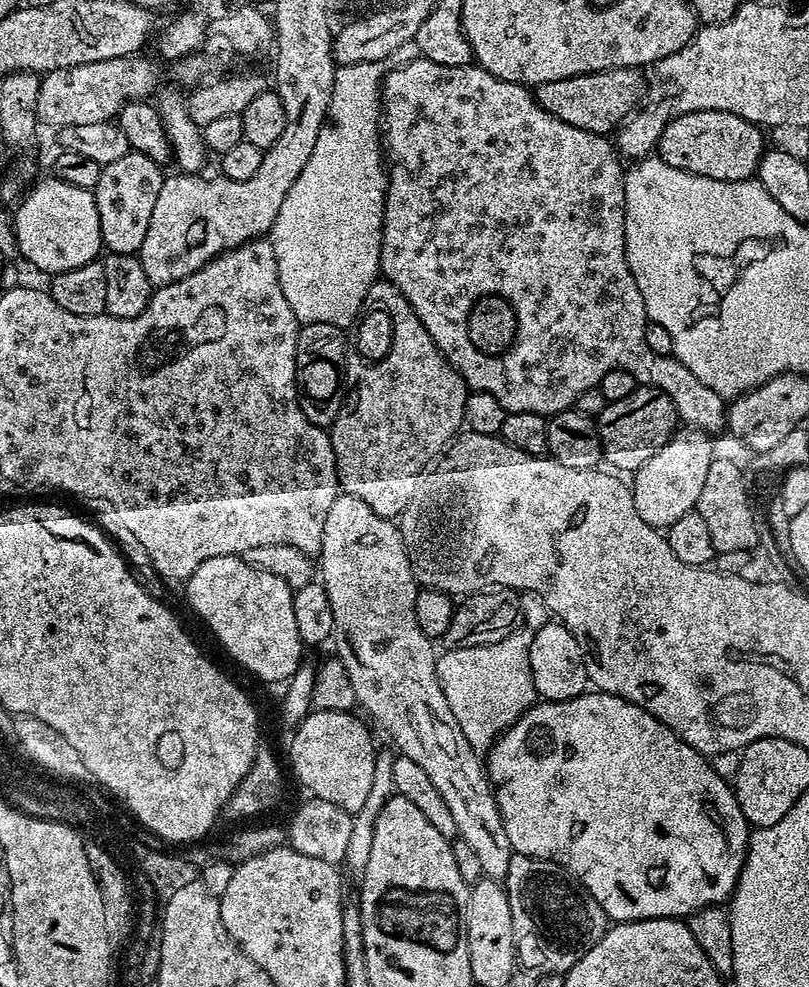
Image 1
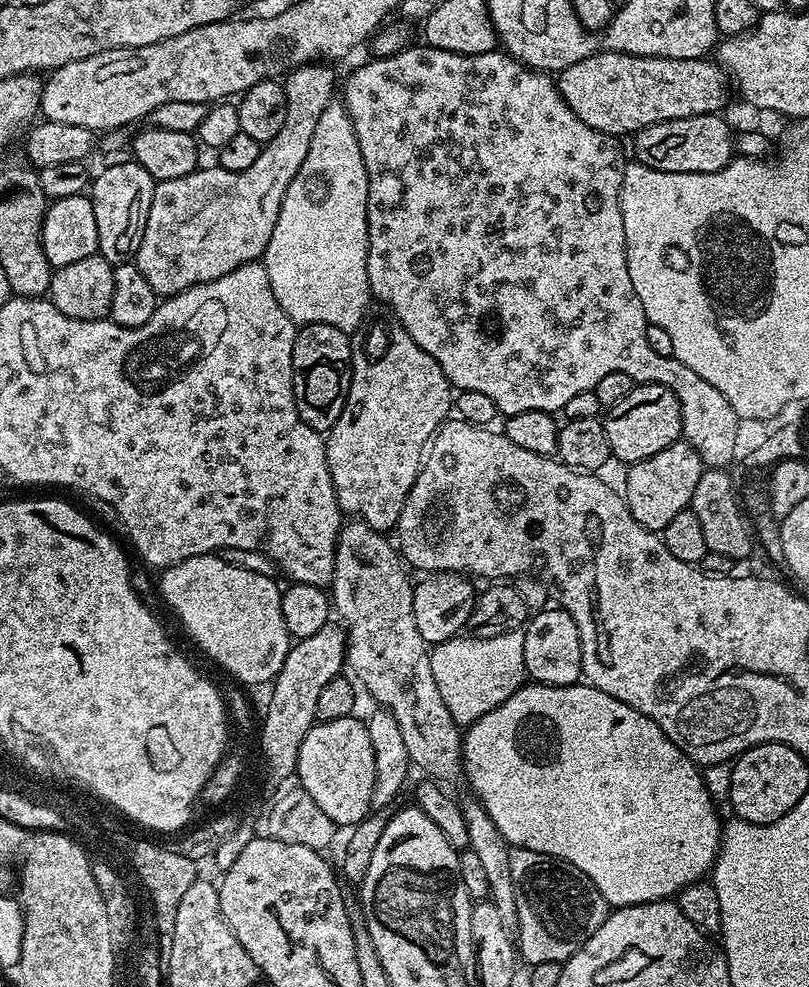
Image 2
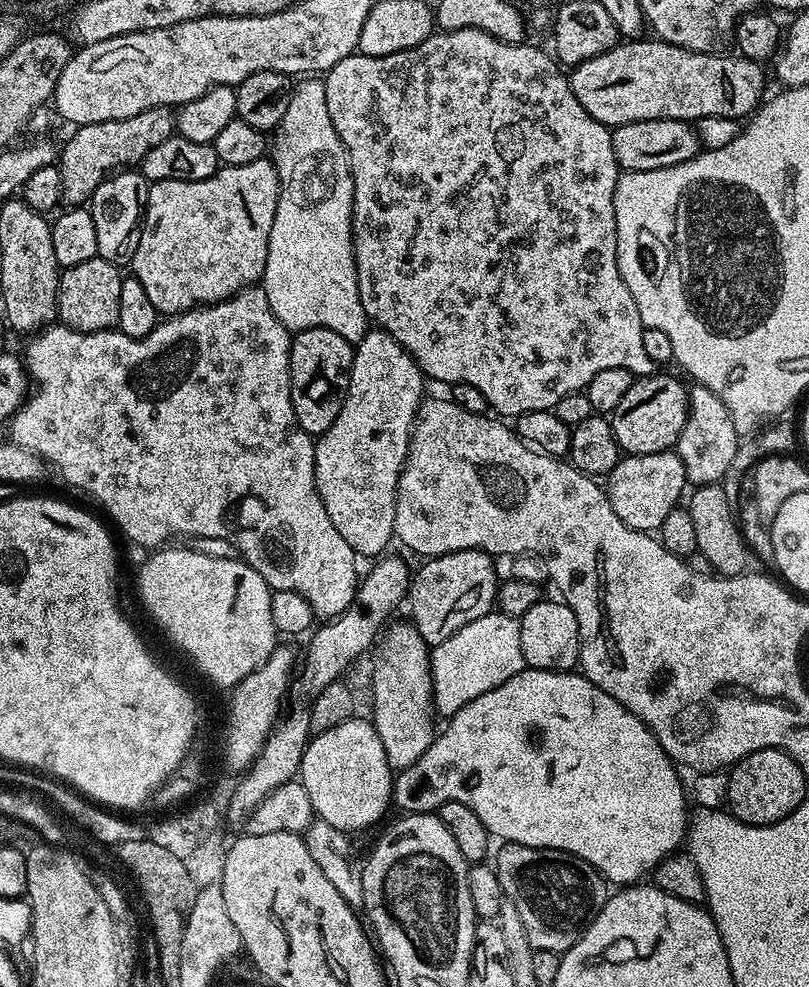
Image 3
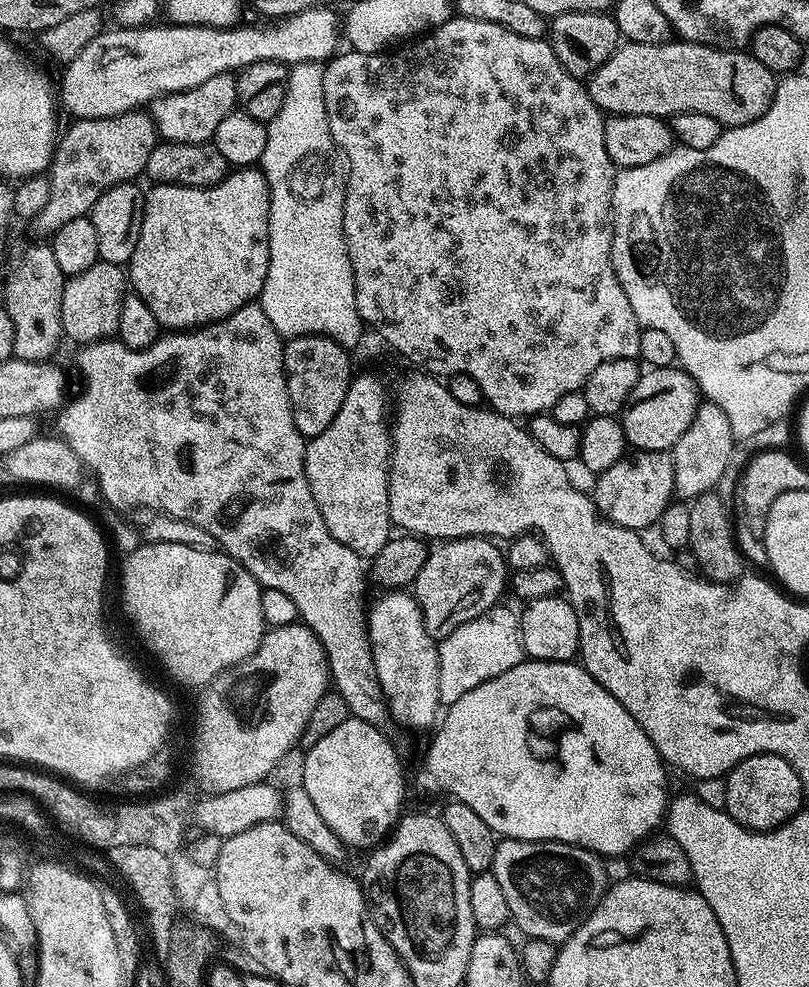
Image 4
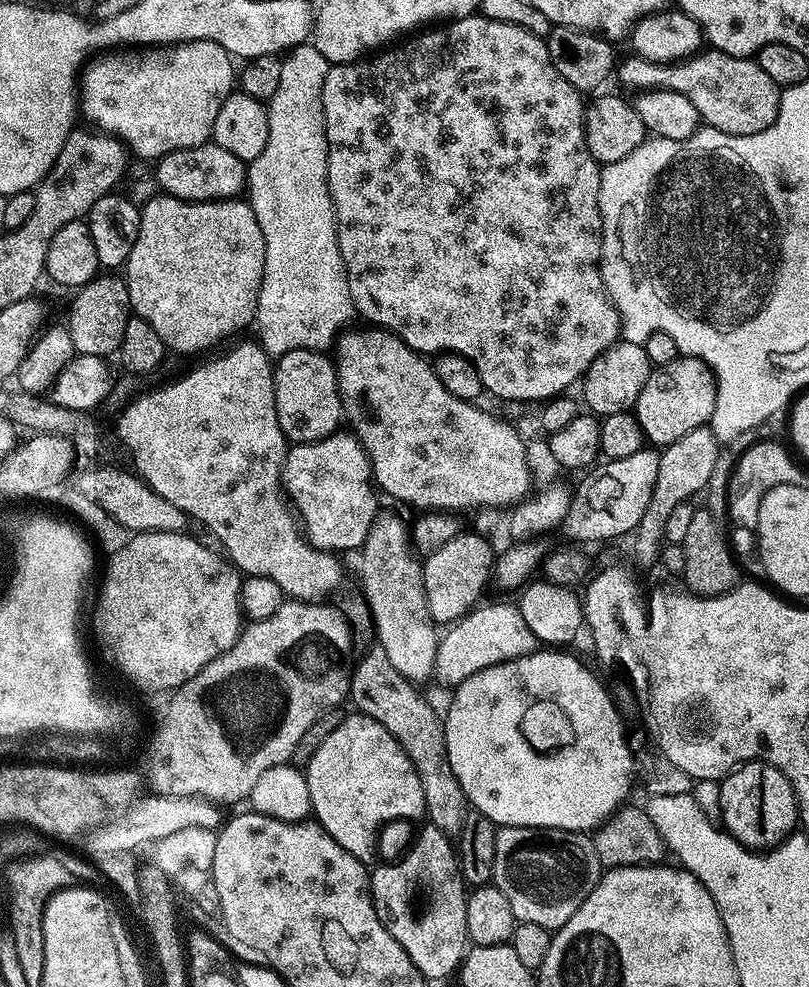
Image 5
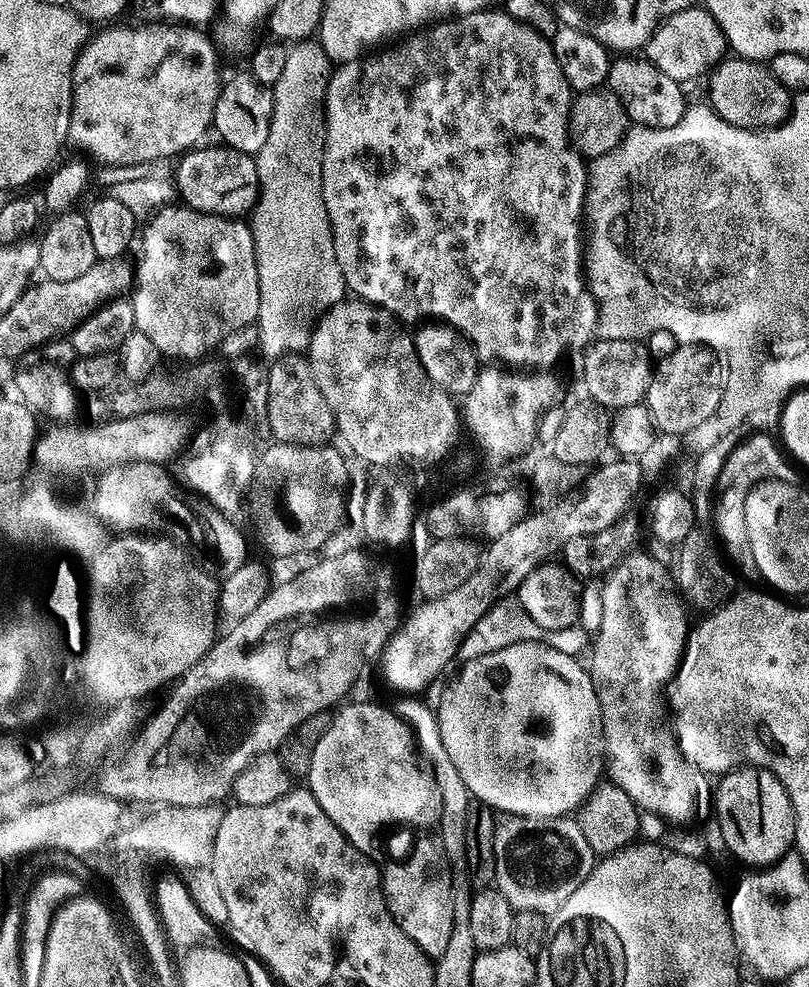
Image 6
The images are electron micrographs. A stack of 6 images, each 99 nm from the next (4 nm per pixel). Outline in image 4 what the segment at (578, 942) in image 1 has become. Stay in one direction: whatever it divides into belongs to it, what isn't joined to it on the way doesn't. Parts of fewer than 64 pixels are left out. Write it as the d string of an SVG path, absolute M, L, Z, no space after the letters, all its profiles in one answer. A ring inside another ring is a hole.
M504 838L497 843L496 849L494 850L494 862L490 871L494 874L494 878L498 878L498 883L501 884L502 891L506 893L506 902L510 905L512 920L514 924L517 924L524 931L523 935L525 937L534 936L543 940L549 940L550 943L560 946L564 941L574 935L576 928L599 906L600 900L609 887L610 879L608 880L607 874L604 873L603 863L605 864L605 861L597 853L586 850L585 848L577 848L574 844L563 844L560 840L510 840Z

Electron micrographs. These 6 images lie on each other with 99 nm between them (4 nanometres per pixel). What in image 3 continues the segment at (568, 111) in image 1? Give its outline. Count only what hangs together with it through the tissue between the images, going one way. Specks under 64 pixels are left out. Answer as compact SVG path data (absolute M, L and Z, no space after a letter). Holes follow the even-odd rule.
M632 38L617 44L606 54L598 54L598 58L575 65L570 72L570 83L574 96L578 102L582 102L582 110L610 130L630 122L647 120L695 122L707 116L717 116L743 121L751 117L765 99L764 72L760 69L763 67L757 61L745 60L739 54L724 55L728 54L691 52L655 38Z

